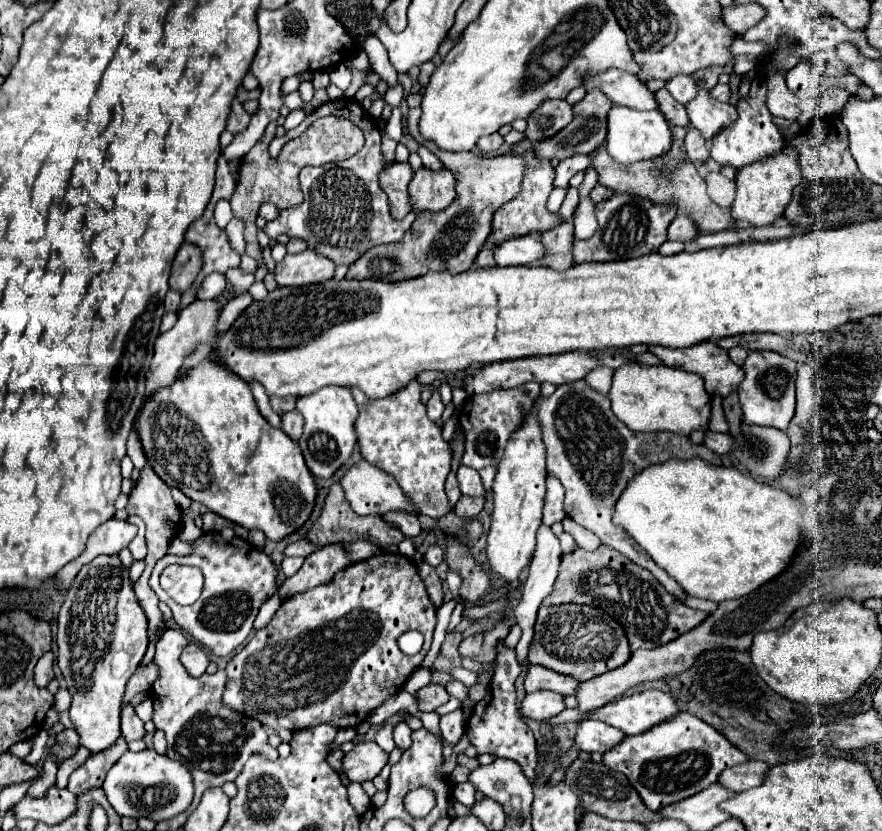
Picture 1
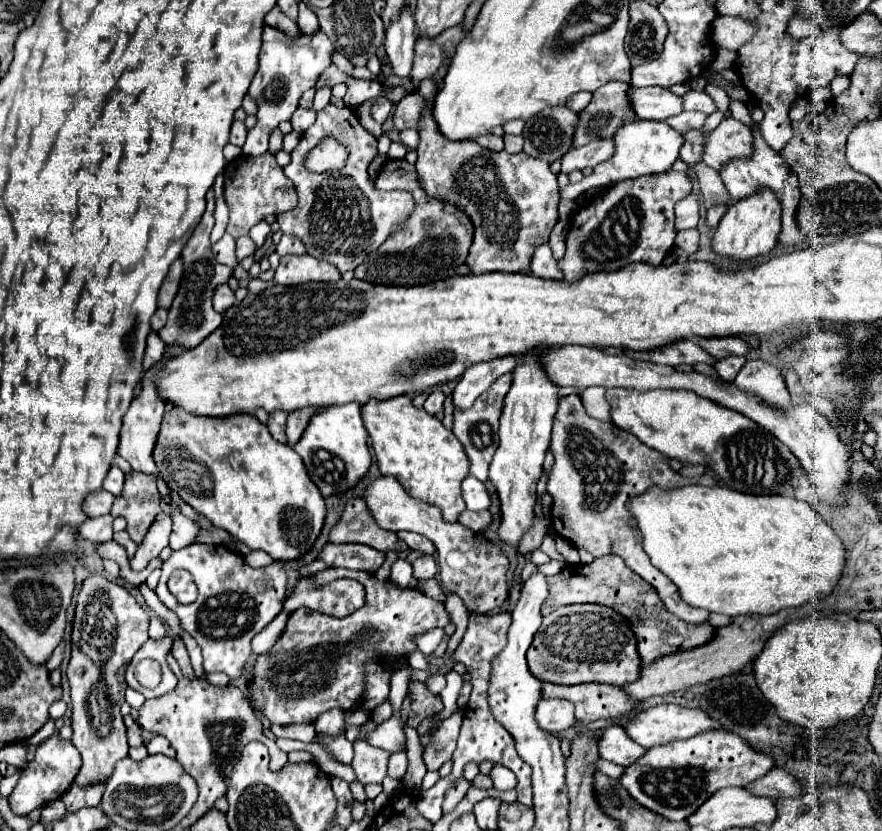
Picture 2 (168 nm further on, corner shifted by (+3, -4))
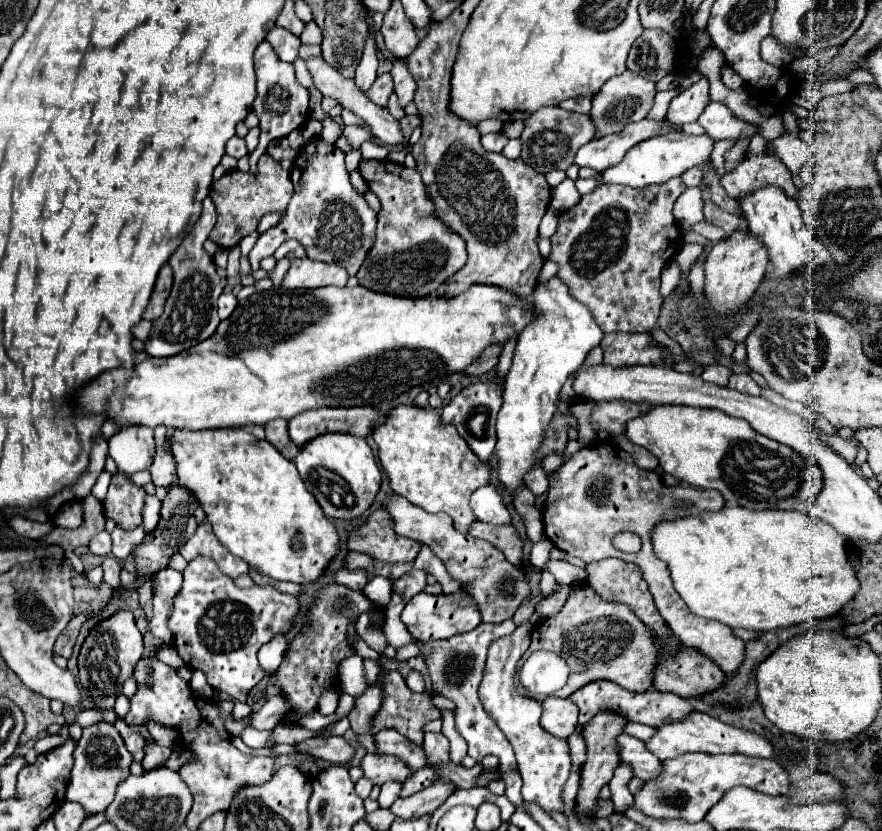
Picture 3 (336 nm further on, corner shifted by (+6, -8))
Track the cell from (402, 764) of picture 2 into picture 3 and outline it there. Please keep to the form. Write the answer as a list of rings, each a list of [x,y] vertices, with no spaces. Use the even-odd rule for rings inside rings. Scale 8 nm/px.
[[[385,782],[385,786],[381,786],[381,794],[377,798],[379,808],[389,808],[397,800],[399,792],[401,792],[401,784],[397,784],[397,782]]]

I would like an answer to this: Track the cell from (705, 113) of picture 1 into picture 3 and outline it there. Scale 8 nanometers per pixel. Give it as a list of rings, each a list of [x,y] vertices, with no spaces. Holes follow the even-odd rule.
[[[747,154],[747,158],[729,174],[723,174],[721,186],[727,196],[741,200],[743,196],[761,190],[765,186],[777,186],[785,196],[797,200],[797,188],[793,186],[791,172],[777,156],[757,156]]]

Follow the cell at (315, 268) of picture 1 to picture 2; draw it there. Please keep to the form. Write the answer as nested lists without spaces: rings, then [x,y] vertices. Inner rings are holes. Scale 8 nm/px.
[[[310,254],[302,256],[282,256],[280,266],[274,274],[274,284],[280,286],[292,286],[292,284],[304,284],[304,282],[336,282],[340,280],[340,272],[334,264],[316,260]]]

